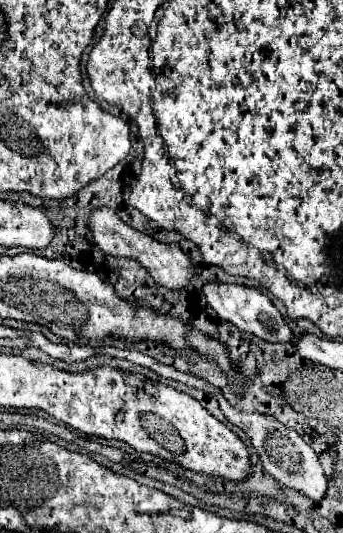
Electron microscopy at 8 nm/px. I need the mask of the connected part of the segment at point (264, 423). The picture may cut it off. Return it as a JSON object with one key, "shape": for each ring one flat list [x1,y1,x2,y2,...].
{"shape":[[176,369,176,381,186,383,186,385,196,387,196,389,202,389,204,393,216,397,218,403,220,403,220,409,222,409,224,417,226,417,230,423,234,423,236,427,240,427,240,429,250,437,250,443,252,443,252,447,256,449,256,453,258,453,258,457,260,457,264,469,266,469,274,479,278,479,282,485,286,485,286,487,290,487,290,489,294,489,294,491,302,491,302,493,304,493,306,497,310,497,312,501,322,501,322,497,324,497,324,493,326,493,326,475,324,475,324,471,322,471,322,465,320,465,318,455,314,453,314,449,312,449,308,443,304,443,304,439,302,439,296,431,292,431,292,429,288,429,286,425,282,425,276,417,270,417,270,415,264,415,264,413,242,413,242,411,232,409,232,405,228,403,228,399,224,399,224,397,218,393,218,389,214,389,214,387,212,387,206,379,202,379,202,377,196,377,196,375,192,375,192,373,182,373,182,371]]}

